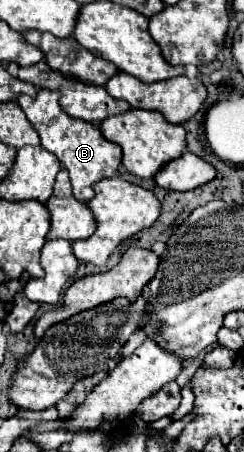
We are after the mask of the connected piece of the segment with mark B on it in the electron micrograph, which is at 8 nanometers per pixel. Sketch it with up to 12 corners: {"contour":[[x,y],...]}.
{"contour":[[57,91],[19,107],[69,171],[73,197],[113,177],[121,147],[59,105]]}

